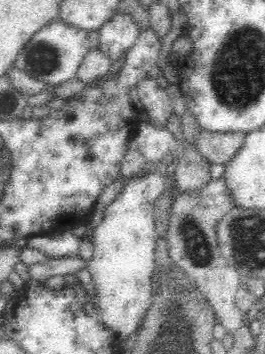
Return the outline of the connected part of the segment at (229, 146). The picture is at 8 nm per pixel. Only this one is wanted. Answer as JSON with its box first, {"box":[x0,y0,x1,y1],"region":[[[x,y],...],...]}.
{"box":[195,128,245,165],"region":[[[201,128],[195,135],[195,149],[210,163],[225,165],[245,139],[243,131],[211,131]]]}

